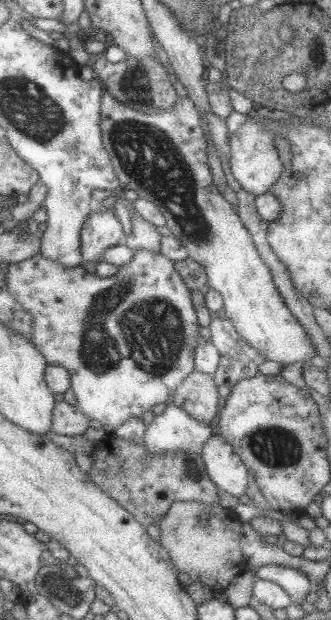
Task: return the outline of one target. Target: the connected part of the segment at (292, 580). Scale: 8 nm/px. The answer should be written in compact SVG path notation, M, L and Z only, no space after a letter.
M264 565L255 571L258 579L267 579L280 585L292 598L293 603L302 603L313 588L305 573L290 567Z

